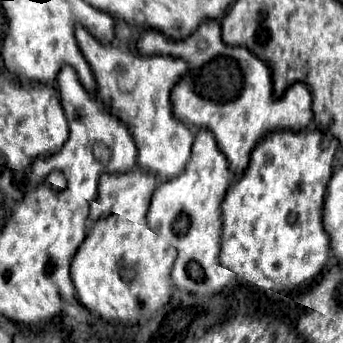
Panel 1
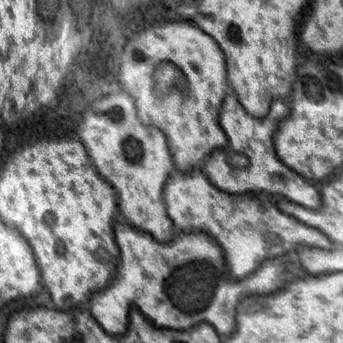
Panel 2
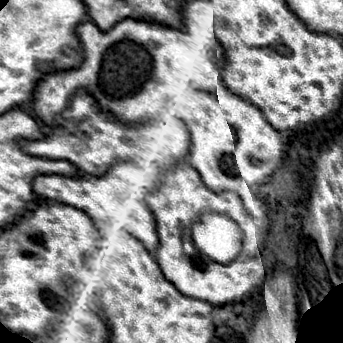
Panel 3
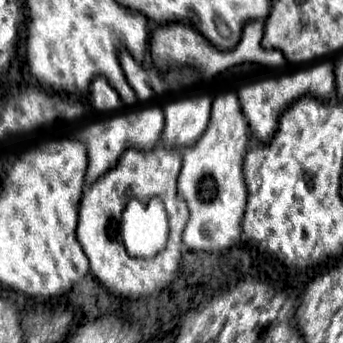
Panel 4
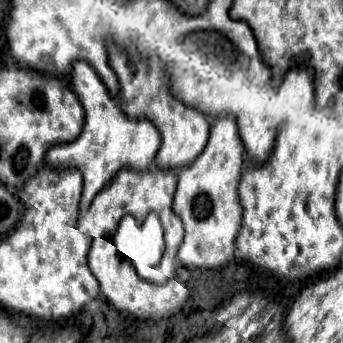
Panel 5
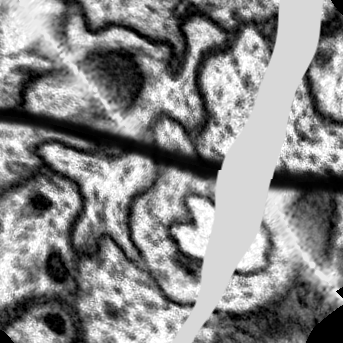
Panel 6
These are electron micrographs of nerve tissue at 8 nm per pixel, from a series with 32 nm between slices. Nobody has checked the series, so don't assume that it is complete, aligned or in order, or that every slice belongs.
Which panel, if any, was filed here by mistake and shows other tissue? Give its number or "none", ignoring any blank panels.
none

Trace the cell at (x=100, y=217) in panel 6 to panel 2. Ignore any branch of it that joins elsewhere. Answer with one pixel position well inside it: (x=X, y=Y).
(x=247, y=163)

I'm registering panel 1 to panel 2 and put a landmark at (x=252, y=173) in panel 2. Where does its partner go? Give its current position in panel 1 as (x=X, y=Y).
(x=99, y=136)

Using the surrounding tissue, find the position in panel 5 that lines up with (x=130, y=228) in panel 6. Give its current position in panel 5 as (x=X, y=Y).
(x=103, y=189)

